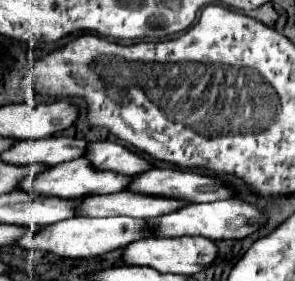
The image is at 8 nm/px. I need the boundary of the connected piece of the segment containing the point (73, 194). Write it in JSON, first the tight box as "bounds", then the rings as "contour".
{"bounds":[17,159,129,199],"contour":[[[73,159],[65,161],[61,165],[49,167],[45,175],[37,175],[37,179],[23,179],[17,189],[29,189],[29,191],[41,191],[43,195],[57,195],[63,199],[81,199],[87,195],[103,195],[103,193],[117,193],[123,191],[129,185],[127,175],[119,175],[113,171],[97,171],[87,159]]]}

